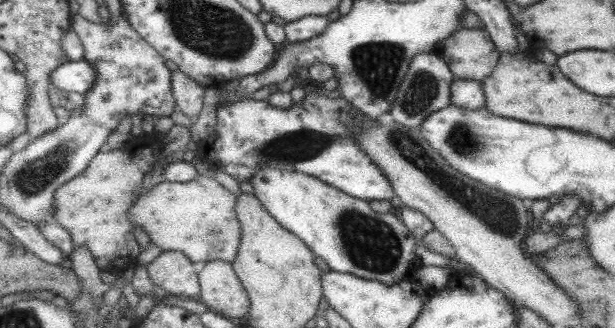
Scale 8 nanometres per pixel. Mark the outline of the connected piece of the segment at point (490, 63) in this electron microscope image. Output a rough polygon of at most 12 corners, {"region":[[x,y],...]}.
{"region":[[484,25],[457,27],[431,51],[455,79],[491,74],[500,55]]}

